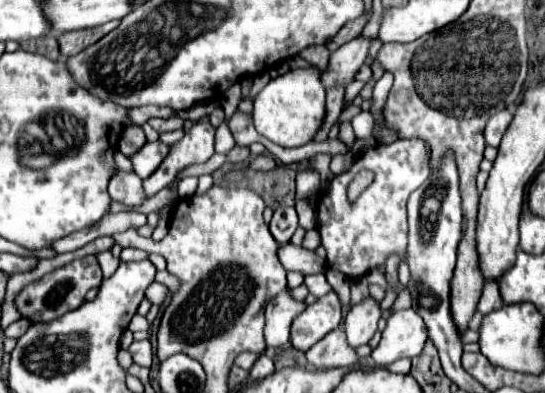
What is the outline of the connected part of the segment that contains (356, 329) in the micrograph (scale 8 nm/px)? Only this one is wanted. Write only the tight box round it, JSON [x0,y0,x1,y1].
[344,297,380,349]

